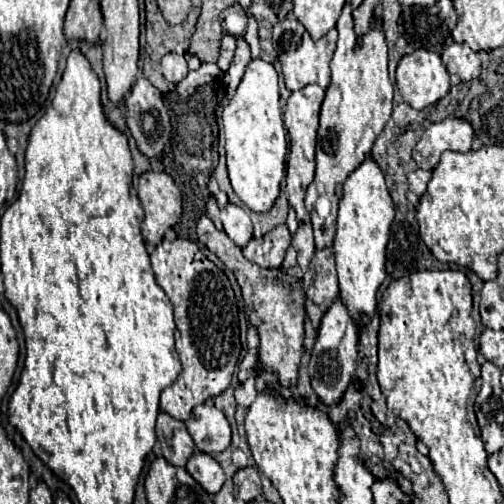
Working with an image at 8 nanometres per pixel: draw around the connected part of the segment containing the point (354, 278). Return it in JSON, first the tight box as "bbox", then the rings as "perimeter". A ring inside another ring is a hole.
{"bbox":[333,157,395,325],"perimeter":[[[373,157],[365,159],[343,183],[343,195],[339,201],[337,235],[333,241],[339,293],[349,309],[353,321],[363,325],[377,307],[377,291],[385,281],[385,249],[389,241],[389,229],[395,215],[395,205],[385,185],[385,175],[377,167]]]}

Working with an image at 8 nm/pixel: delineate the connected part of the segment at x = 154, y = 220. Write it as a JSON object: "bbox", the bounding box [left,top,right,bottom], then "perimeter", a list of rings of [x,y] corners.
{"bbox":[139,171,181,245],"perimeter":[[[147,171],[139,177],[139,201],[145,209],[141,233],[147,245],[159,245],[167,229],[181,219],[181,191],[167,173]]]}

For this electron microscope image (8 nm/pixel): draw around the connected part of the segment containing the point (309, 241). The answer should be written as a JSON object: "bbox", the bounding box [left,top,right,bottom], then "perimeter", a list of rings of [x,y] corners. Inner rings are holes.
{"bbox":[291,223,315,271],"perimeter":[[[301,223],[297,233],[293,235],[293,241],[291,245],[297,249],[297,261],[299,261],[299,267],[305,271],[313,253],[315,253],[315,243],[313,243],[313,227],[311,223]]]}

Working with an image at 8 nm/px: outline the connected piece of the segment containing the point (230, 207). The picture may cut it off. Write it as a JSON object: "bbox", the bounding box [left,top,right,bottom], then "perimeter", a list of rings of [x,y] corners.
{"bbox":[221,203,253,247],"perimeter":[[[227,203],[225,209],[221,209],[221,221],[223,221],[225,233],[229,235],[229,239],[235,245],[245,247],[249,243],[249,239],[253,237],[251,217],[247,215],[247,211],[243,207]]]}

